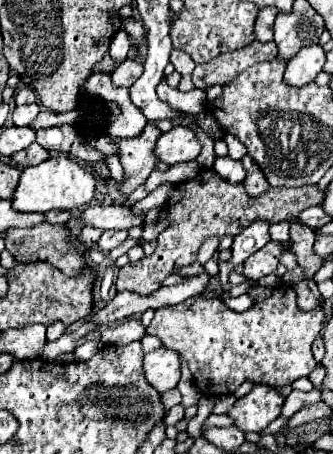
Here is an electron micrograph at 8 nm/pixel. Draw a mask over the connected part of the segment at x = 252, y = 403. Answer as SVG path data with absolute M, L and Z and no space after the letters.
M255 384L253 390L239 398L227 414L243 432L261 432L281 414L283 402L285 398L277 388Z

